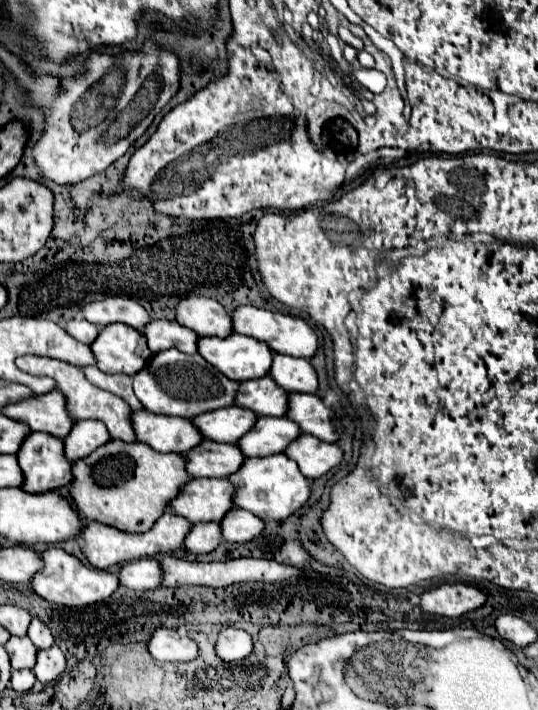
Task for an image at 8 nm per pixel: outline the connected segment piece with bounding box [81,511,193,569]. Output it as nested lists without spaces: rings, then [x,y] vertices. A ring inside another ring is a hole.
[[[173,511],[163,513],[161,519],[155,523],[155,527],[151,527],[147,533],[125,533],[125,531],[119,531],[117,527],[107,527],[105,523],[89,521],[81,533],[81,537],[85,539],[83,553],[93,567],[109,569],[127,561],[135,561],[139,557],[151,557],[157,553],[169,553],[169,551],[181,549],[183,539],[187,537],[187,531],[191,531],[191,527],[193,527],[191,523],[187,523],[181,515],[173,515]]]

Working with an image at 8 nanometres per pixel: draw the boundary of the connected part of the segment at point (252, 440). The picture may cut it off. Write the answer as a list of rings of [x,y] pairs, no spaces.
[[[259,417],[255,427],[243,435],[237,445],[245,457],[267,457],[273,453],[285,453],[287,443],[293,443],[299,435],[299,427],[287,417]]]

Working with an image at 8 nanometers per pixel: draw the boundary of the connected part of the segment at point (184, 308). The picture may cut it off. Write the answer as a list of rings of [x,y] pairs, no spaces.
[[[187,297],[187,299],[179,301],[175,311],[177,311],[177,321],[181,325],[193,329],[199,337],[227,337],[227,335],[233,333],[231,313],[221,303],[217,303],[215,299],[209,299],[209,297]]]

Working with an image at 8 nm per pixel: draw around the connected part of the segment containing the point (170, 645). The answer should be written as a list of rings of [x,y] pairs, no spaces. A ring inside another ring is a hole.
[[[157,627],[149,639],[149,653],[157,661],[191,661],[197,655],[197,643],[175,629]]]

